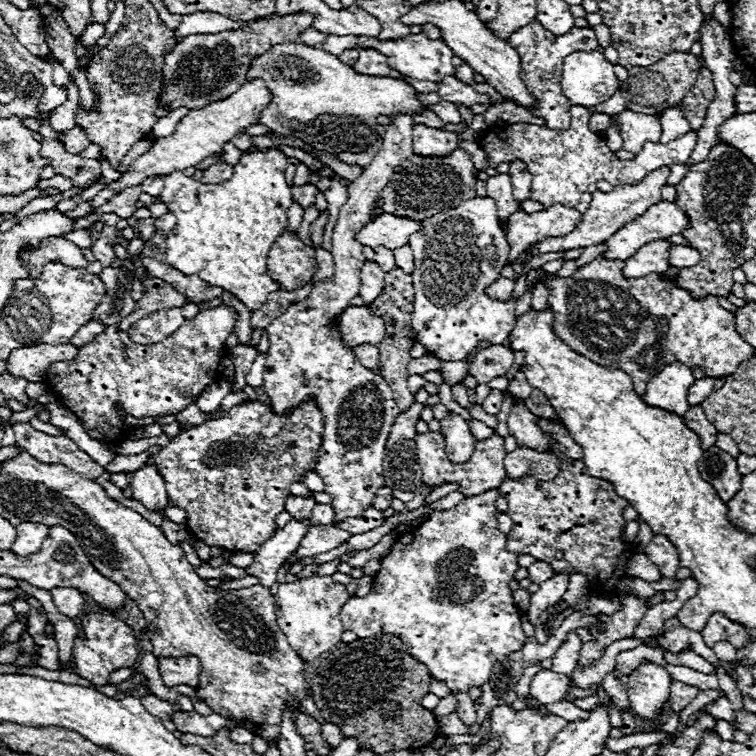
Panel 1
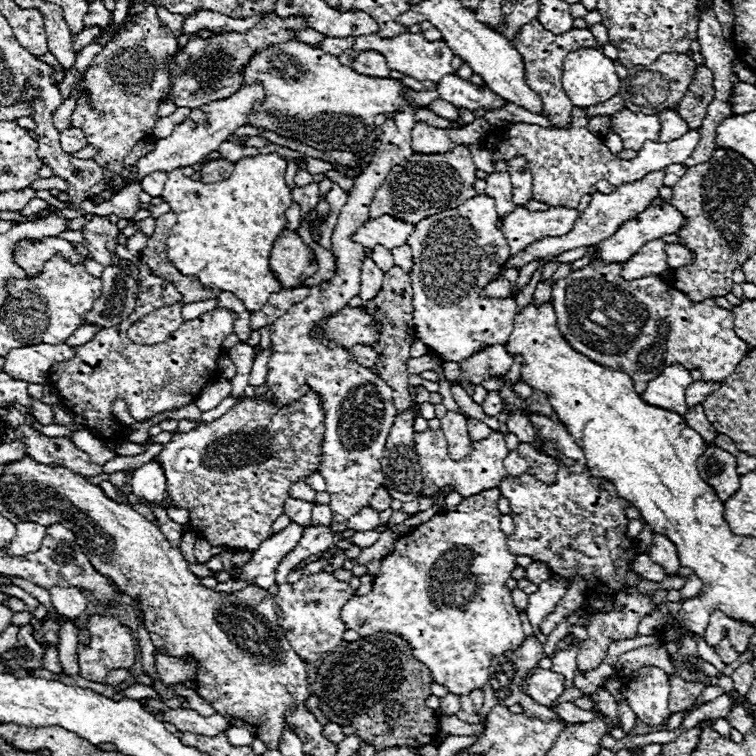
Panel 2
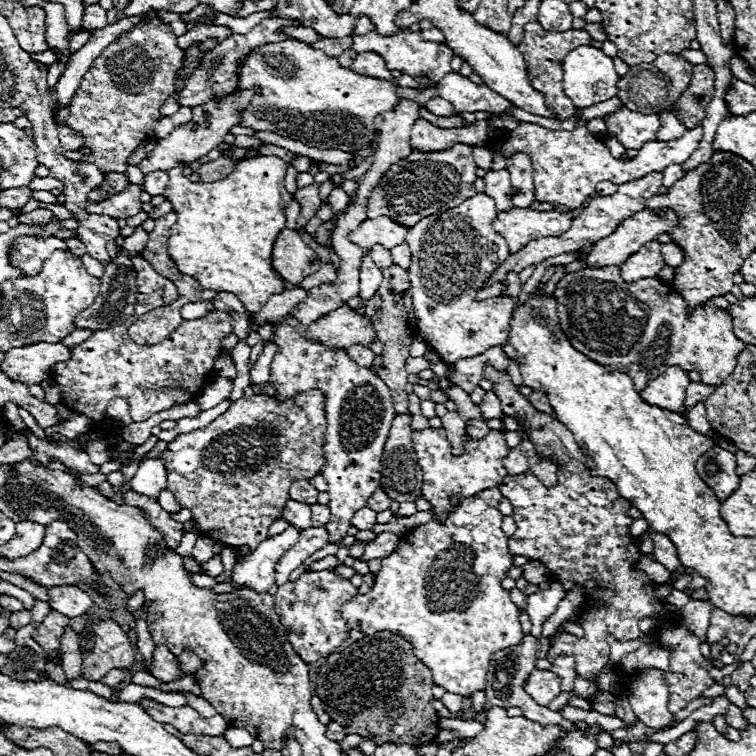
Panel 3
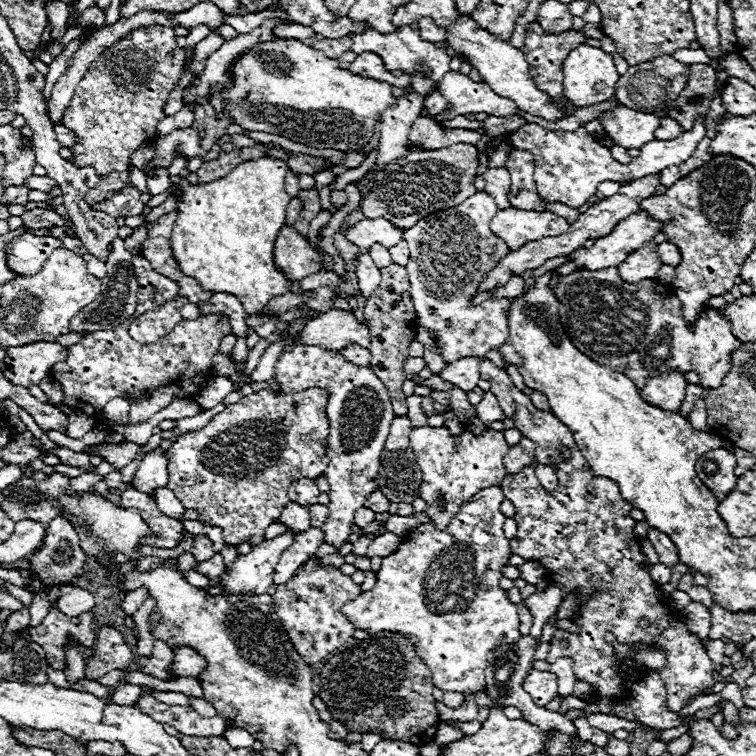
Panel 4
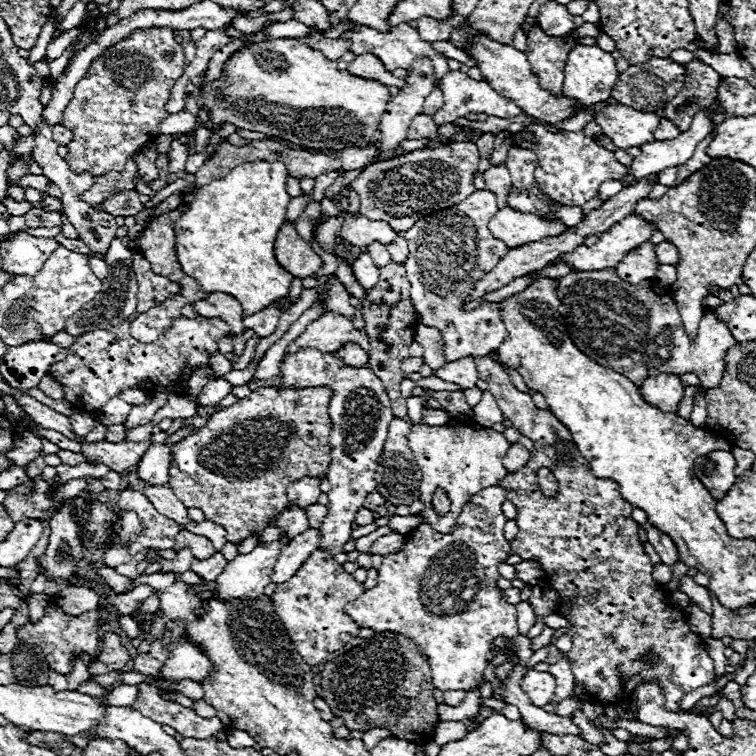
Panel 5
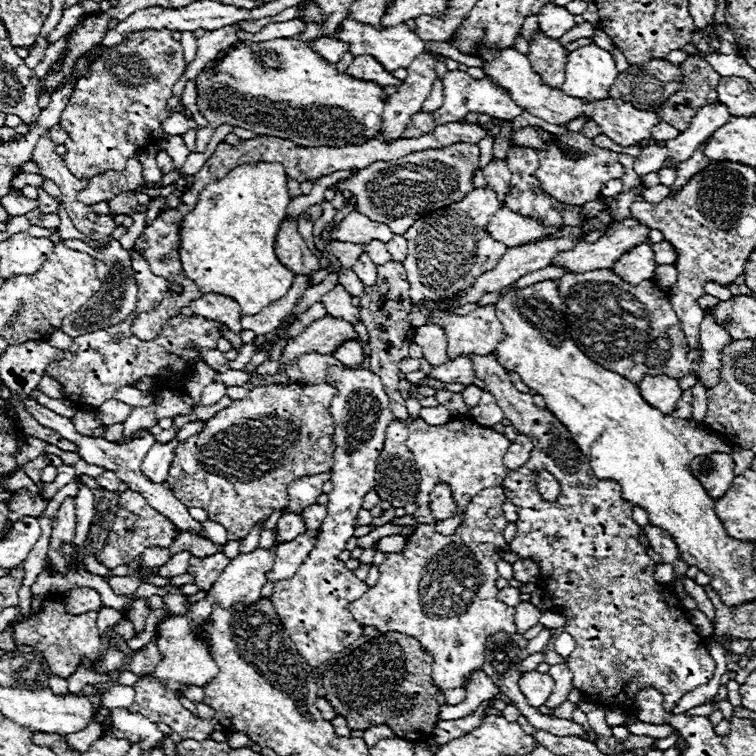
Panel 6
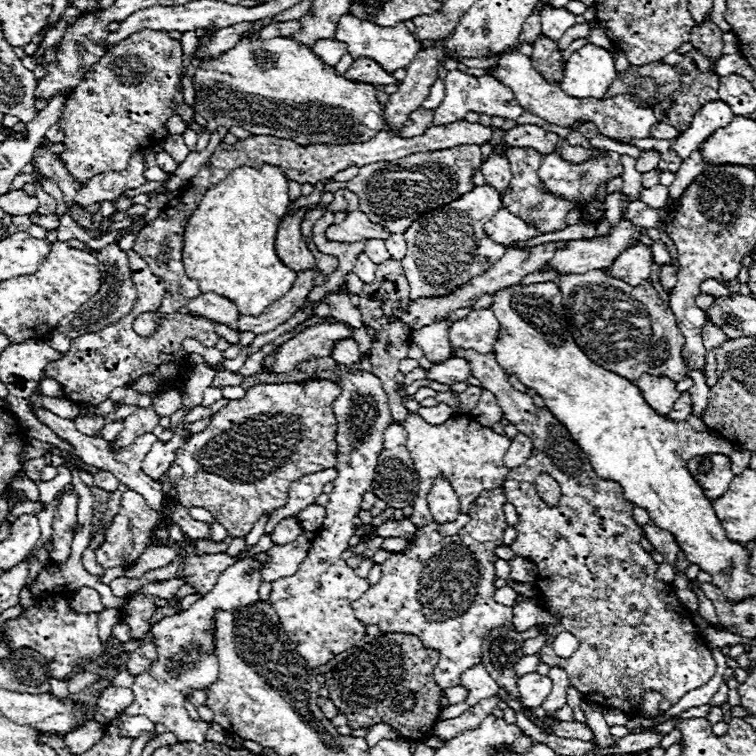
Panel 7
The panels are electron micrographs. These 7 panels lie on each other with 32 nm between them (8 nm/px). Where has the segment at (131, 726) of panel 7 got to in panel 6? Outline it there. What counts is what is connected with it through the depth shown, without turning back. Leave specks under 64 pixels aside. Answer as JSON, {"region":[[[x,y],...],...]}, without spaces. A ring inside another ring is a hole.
{"region":[[[118,708],[112,712],[110,720],[102,722],[104,732],[110,730],[110,726],[114,728],[114,734],[120,738],[130,740],[132,744],[142,740],[142,750],[150,748],[154,742],[162,740],[164,734],[158,732],[158,724],[148,720],[142,714],[130,714],[126,708]]]}

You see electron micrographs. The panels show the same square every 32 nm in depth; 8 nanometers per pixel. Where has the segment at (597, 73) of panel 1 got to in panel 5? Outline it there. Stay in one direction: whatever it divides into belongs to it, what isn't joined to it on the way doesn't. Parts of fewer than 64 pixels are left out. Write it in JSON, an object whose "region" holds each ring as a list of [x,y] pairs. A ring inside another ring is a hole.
{"region":[[[576,46],[564,66],[562,92],[582,104],[596,104],[610,98],[618,72],[610,52],[598,46]]]}

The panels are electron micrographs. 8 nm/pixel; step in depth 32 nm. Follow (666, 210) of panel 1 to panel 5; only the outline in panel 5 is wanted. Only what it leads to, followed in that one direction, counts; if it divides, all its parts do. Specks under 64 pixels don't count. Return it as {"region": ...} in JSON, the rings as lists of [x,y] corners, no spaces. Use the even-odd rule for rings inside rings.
{"region":[[[628,216],[628,220],[616,222],[610,232],[604,232],[596,244],[580,244],[572,252],[558,256],[558,260],[570,266],[574,272],[614,268],[624,258],[624,254],[648,242],[652,230],[654,228],[642,218]]]}

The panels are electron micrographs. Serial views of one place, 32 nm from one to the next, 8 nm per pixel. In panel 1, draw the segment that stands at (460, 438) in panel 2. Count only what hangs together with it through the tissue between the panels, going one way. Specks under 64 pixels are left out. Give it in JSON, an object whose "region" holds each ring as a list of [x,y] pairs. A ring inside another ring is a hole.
{"region":[[[441,421],[441,432],[446,436],[446,452],[452,462],[464,462],[474,450],[474,436],[468,424],[462,421]]]}

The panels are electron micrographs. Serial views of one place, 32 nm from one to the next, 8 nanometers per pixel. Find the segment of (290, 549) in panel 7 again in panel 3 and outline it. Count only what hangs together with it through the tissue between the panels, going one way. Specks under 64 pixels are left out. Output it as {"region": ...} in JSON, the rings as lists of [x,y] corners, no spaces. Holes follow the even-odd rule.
{"region":[[[308,528],[300,532],[298,542],[276,564],[276,584],[286,584],[288,576],[304,564],[316,550],[328,544],[328,532],[324,528]]]}

